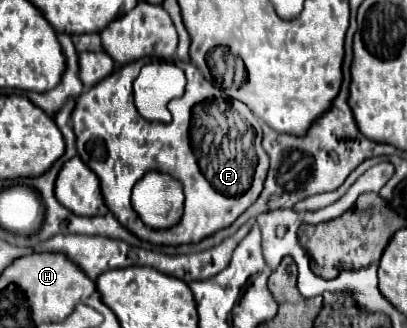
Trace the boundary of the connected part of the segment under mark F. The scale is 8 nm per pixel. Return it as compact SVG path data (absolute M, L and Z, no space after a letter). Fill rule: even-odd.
M140 59L140 61L128 63L124 67L118 67L106 79L96 83L88 93L82 93L78 97L76 109L72 113L74 133L76 133L76 141L78 141L78 155L98 175L100 189L102 189L108 209L132 235L136 235L142 241L150 241L154 245L200 243L202 239L214 235L216 231L232 225L238 219L238 215L242 215L260 197L264 179L268 173L268 155L262 149L262 125L242 101L224 97L224 93L220 89L216 89L212 83L208 83L194 63L182 63L188 85L186 85L186 93L182 95L182 105L174 107L172 123L162 125L162 123L146 121L134 109L134 99L132 99L134 75L138 75L146 63L148 63L148 59ZM152 169L160 169L164 173L174 175L178 181L182 181L184 195L186 195L184 215L182 215L180 223L176 227L172 227L170 231L162 231L162 233L146 227L140 221L140 217L132 211L132 205L130 205L130 195L132 195L134 183L138 179L142 179L142 175Z

